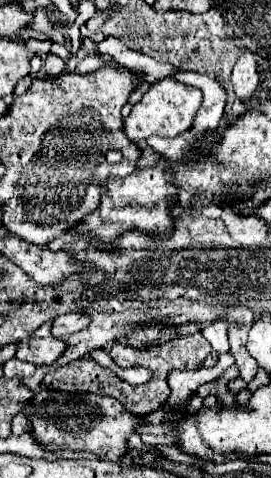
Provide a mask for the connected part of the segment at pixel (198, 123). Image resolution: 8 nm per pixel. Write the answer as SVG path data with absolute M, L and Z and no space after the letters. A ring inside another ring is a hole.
M179 72L175 78L199 88L203 93L202 104L195 116L195 124L189 132L191 138L201 138L205 132L217 130L223 118L223 108L227 104L227 94L221 82L211 76L203 76L195 72Z

